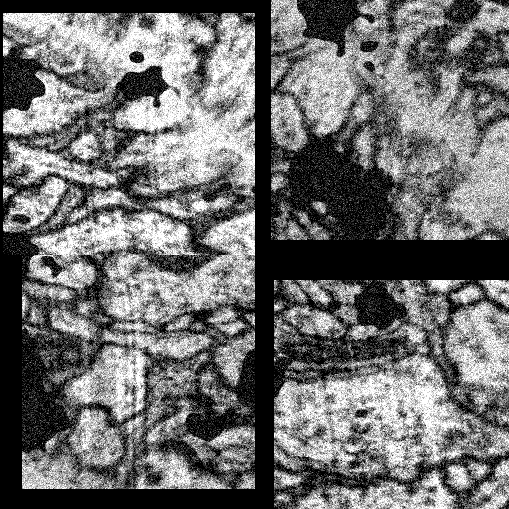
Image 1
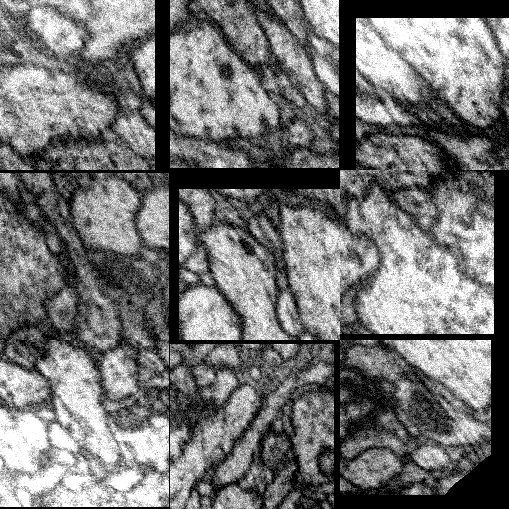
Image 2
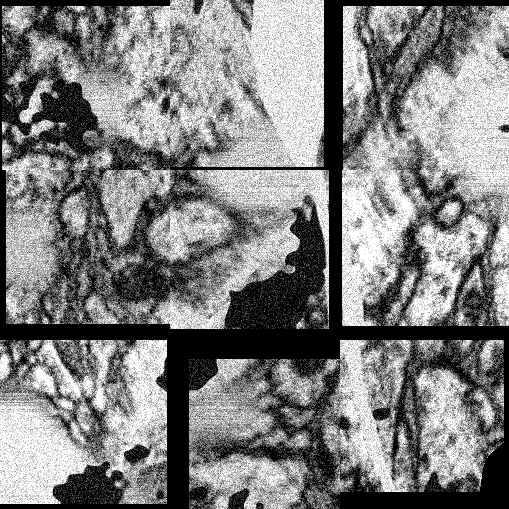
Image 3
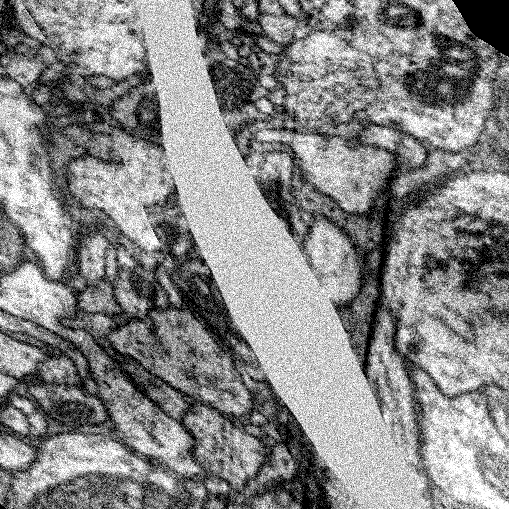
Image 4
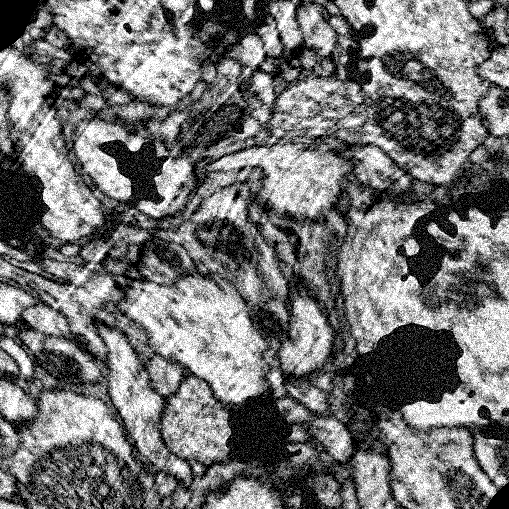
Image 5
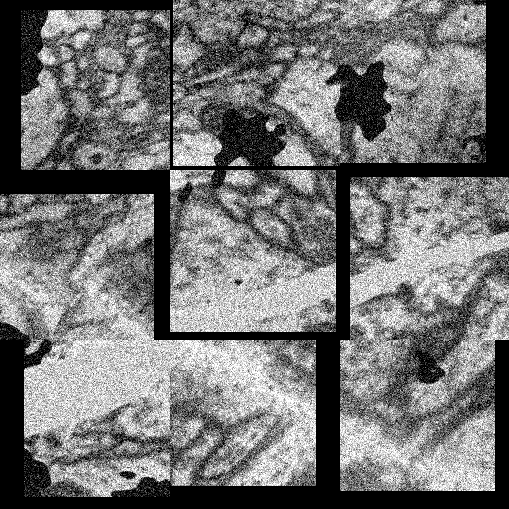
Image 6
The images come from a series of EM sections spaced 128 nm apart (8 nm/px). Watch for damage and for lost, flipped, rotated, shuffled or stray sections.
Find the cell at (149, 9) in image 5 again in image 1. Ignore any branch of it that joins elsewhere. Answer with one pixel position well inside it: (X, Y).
(323, 82)

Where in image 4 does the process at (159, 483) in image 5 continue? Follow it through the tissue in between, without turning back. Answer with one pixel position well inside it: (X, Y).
(197, 491)

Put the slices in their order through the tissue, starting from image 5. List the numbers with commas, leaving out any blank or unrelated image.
5, 4, 3, 6, 1, 2

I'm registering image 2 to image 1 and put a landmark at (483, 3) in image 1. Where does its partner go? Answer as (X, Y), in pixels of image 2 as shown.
(103, 413)

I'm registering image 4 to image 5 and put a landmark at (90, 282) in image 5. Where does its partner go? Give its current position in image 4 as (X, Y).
(89, 327)

